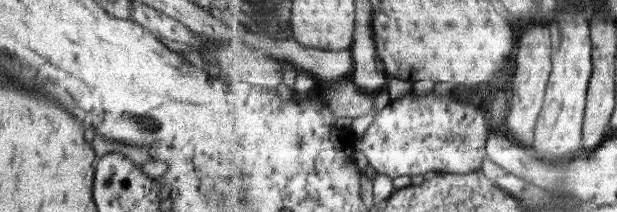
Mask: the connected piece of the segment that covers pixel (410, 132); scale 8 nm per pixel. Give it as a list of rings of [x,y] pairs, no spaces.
[[[417,96],[393,100],[376,116],[375,121],[357,143],[370,164],[381,174],[418,176],[418,174],[462,173],[480,171],[489,157],[488,141],[492,134],[486,112],[462,104],[450,96]]]

